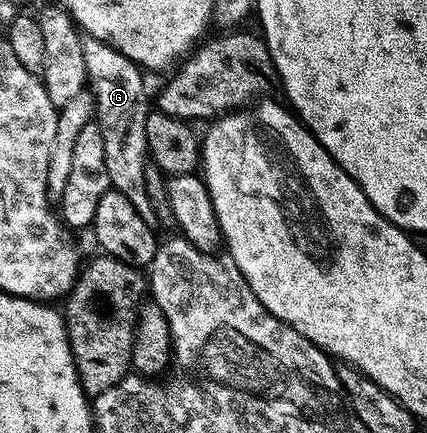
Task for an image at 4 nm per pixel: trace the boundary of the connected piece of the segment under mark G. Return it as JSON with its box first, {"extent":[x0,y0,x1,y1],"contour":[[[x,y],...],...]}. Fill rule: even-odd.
{"extent":[82,36,155,222],"contour":[[[83,36],[82,50],[84,51],[88,89],[94,98],[94,117],[100,127],[100,135],[104,135],[104,164],[108,167],[113,192],[124,195],[124,199],[128,199],[128,203],[132,203],[132,207],[140,211],[140,219],[153,222],[155,220],[154,211],[144,189],[144,171],[148,162],[144,127],[148,106],[146,106],[146,81],[142,78],[143,70],[118,49],[114,49],[108,43],[95,37]]]}

